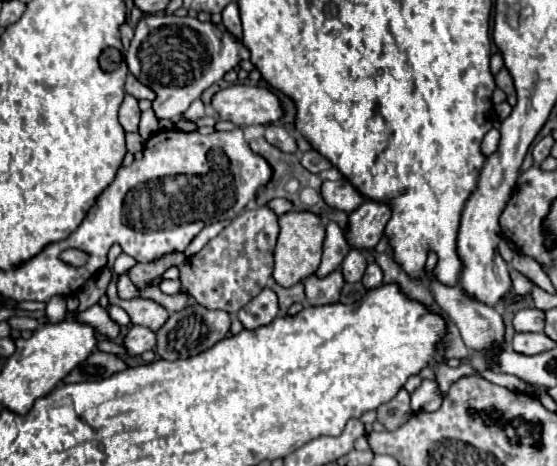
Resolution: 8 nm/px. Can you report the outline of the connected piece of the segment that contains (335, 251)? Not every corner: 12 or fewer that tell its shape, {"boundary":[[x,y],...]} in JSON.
{"boundary":[[328,222],[318,276],[336,270],[350,244],[336,222]]}

